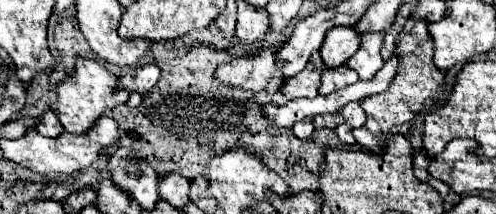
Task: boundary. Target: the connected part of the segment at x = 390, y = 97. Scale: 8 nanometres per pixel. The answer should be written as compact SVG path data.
M408 19L396 41L396 55L400 57L398 73L384 93L362 99L362 109L366 111L366 123L360 129L352 131L354 139L368 151L372 153L382 151L382 145L392 125L408 123L418 113L430 111L432 107L438 107L444 103L444 93L446 93L444 73L436 69L436 65L432 63L432 51L434 51L432 47L434 47L434 39L430 39L428 23L424 19L420 21Z

